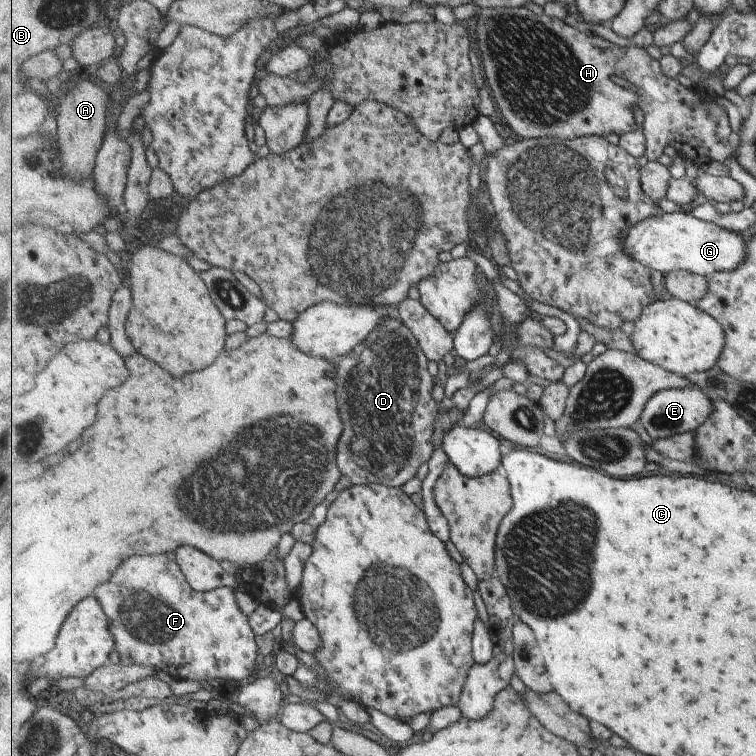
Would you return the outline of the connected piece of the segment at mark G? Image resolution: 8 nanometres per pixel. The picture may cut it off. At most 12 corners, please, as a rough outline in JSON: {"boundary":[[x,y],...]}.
{"boundary":[[660,211],[625,250],[663,275],[710,278],[749,260],[741,232]]}

